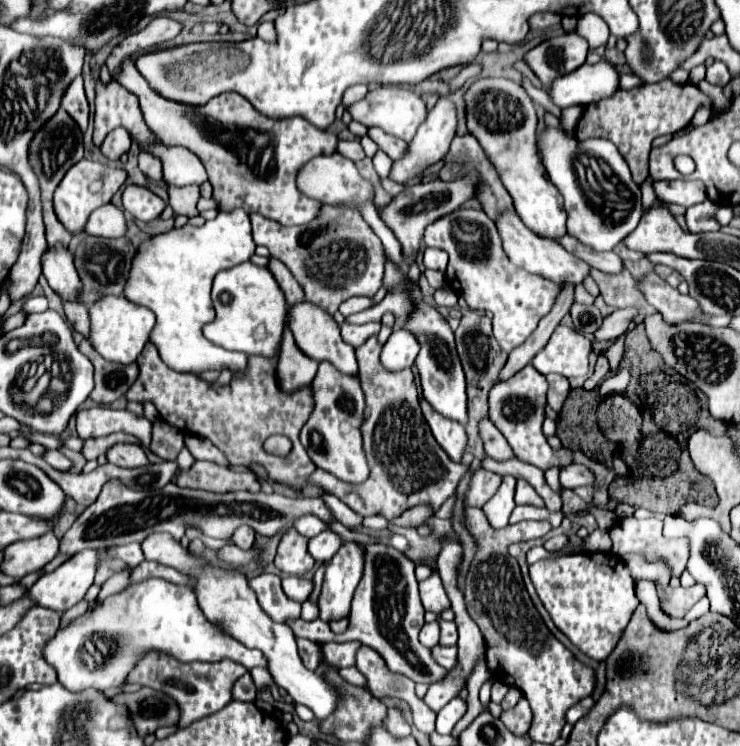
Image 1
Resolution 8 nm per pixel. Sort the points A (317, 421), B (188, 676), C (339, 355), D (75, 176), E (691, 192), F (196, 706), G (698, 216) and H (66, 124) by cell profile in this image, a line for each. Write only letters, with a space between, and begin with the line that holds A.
A
B F
C
D
E
G
H

